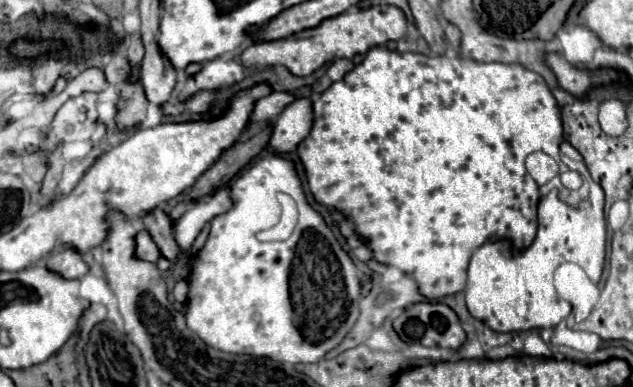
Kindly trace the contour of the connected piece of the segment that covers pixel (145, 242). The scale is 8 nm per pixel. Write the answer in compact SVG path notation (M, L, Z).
M140 231L136 235L136 255L140 255L140 259L154 263L160 257L160 251L156 247L156 243L152 241L152 237L148 235L148 231Z

